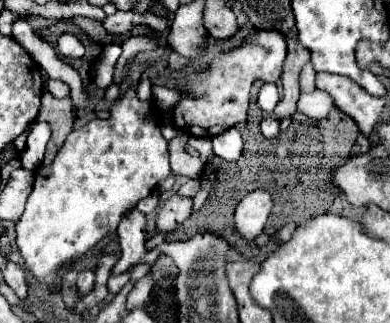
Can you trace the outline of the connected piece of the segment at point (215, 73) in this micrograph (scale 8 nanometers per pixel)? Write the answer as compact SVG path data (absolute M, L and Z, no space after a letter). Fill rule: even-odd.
M275 31L271 33L271 47L249 45L249 43L251 41L247 41L247 45L233 49L229 53L219 53L209 71L187 79L187 91L183 93L183 99L177 103L173 111L177 129L195 137L215 137L247 119L249 91L253 81L255 79L277 81L281 77L281 67L287 53L285 49L287 43L283 35ZM191 95L195 95L195 99L191 99Z

